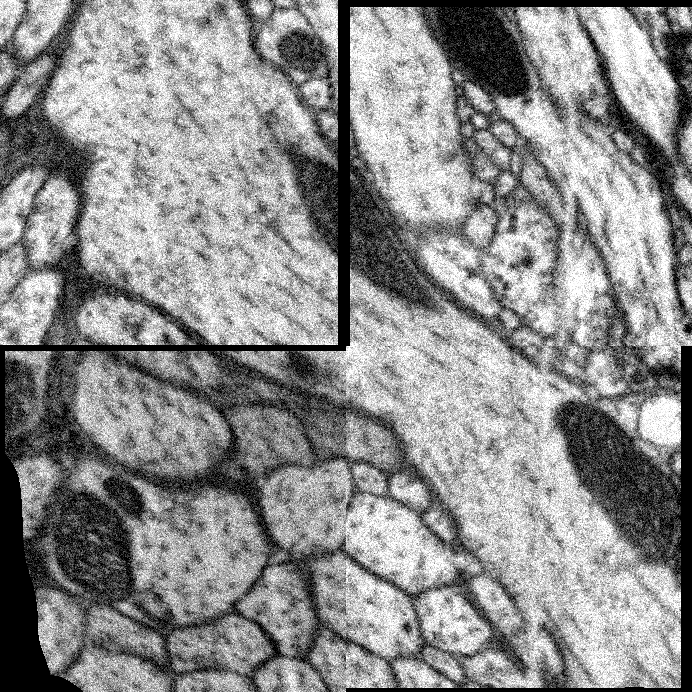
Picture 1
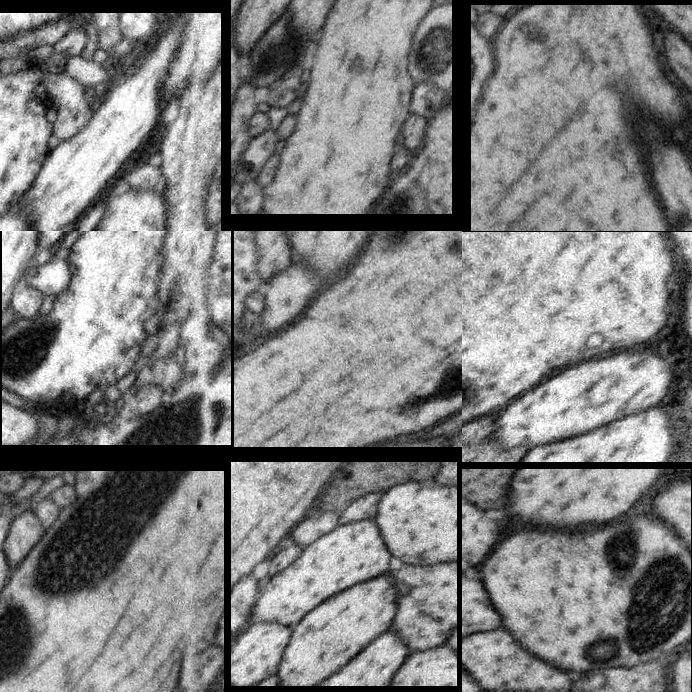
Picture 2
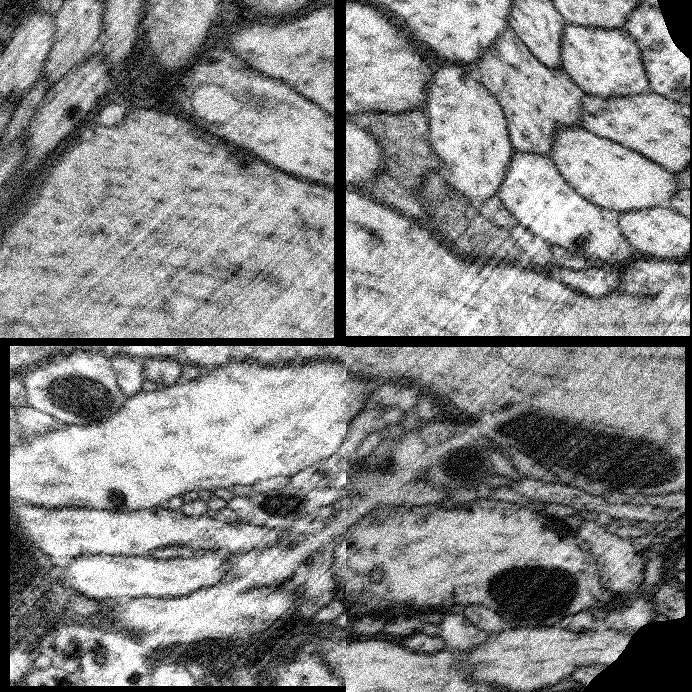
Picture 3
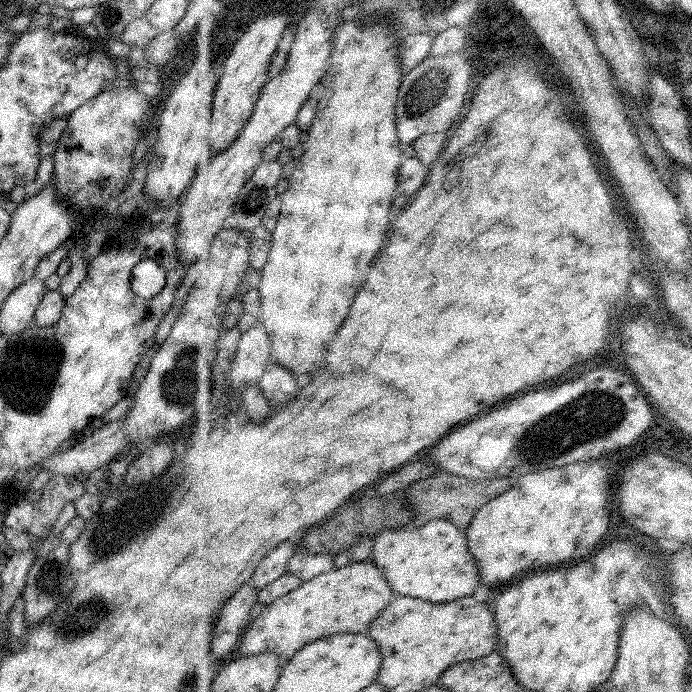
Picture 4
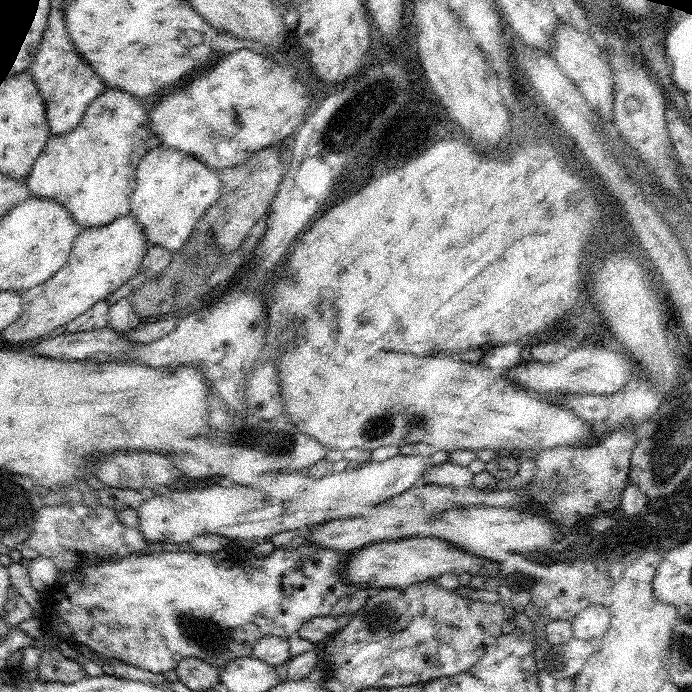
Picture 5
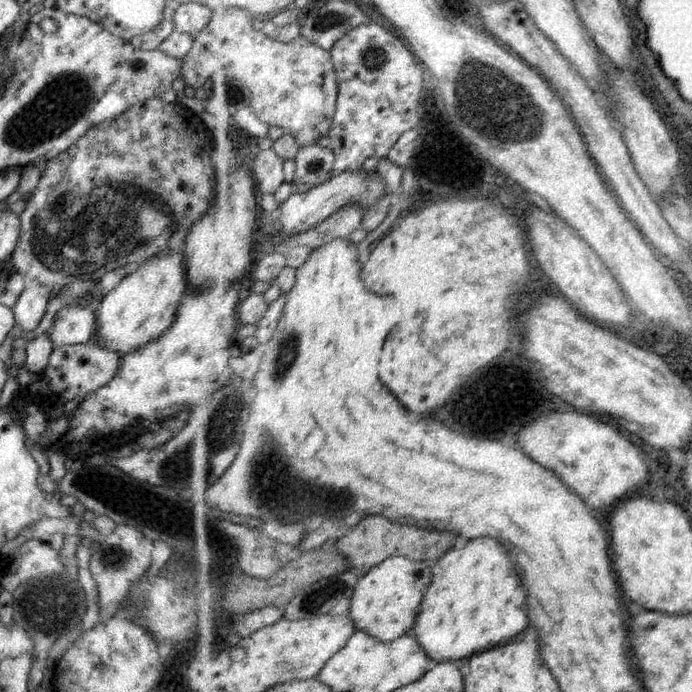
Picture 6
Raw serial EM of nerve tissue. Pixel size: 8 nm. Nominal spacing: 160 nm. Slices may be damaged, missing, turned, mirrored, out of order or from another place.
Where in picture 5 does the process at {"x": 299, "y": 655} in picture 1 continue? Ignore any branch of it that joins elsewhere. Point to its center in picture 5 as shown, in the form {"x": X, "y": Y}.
{"x": 92, "y": 173}

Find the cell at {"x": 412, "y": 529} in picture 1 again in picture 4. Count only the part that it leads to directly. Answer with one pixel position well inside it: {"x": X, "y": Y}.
{"x": 348, "y": 600}

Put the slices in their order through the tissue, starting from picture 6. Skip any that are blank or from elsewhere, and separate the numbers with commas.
6, 5, 4, 3, 2, 1

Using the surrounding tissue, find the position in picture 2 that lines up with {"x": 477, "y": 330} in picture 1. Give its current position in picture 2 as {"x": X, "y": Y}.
{"x": 287, "y": 319}

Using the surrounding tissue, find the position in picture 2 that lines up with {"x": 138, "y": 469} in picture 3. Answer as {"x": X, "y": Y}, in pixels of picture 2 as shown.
{"x": 344, "y": 74}

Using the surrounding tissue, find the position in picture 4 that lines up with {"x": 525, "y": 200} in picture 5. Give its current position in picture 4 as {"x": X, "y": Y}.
{"x": 554, "y": 239}

